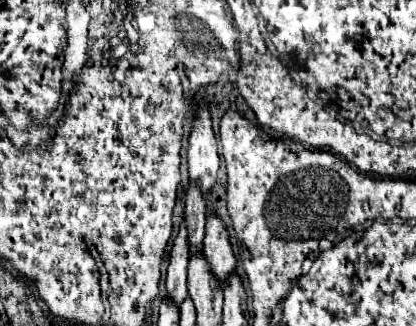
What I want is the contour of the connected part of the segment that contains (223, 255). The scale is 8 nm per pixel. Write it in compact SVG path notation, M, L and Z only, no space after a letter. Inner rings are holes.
M215 212L207 214L203 252L205 252L205 258L207 258L213 274L219 278L219 282L223 286L229 272L235 268L235 256L233 256L229 232L227 232L223 220L217 218Z

